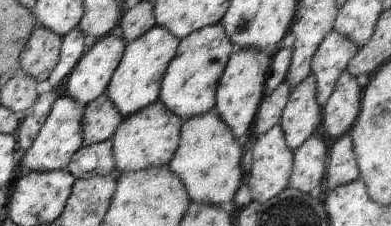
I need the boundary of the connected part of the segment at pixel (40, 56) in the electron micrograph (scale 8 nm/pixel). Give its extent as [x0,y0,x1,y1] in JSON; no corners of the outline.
[21,24,63,80]

